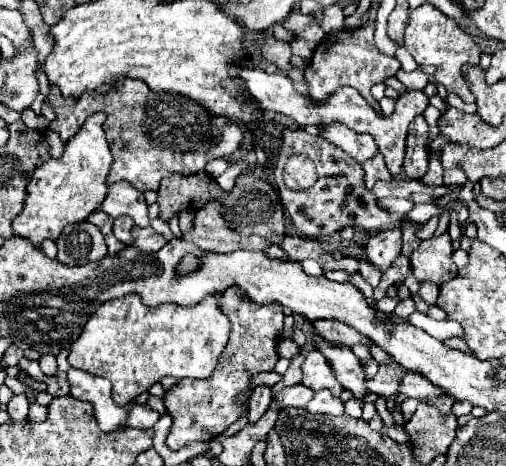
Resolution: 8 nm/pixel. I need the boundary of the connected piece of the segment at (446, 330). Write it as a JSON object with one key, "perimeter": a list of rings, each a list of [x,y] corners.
{"perimeter":[[[413,312],[409,318],[407,318],[409,324],[415,324],[419,326],[421,330],[425,330],[427,334],[431,334],[433,338],[437,338],[439,342],[445,342],[447,338],[459,338],[463,340],[463,330],[451,322],[451,320],[443,320],[443,322],[437,322],[433,318],[429,318],[427,314],[421,314],[421,312]]]}

